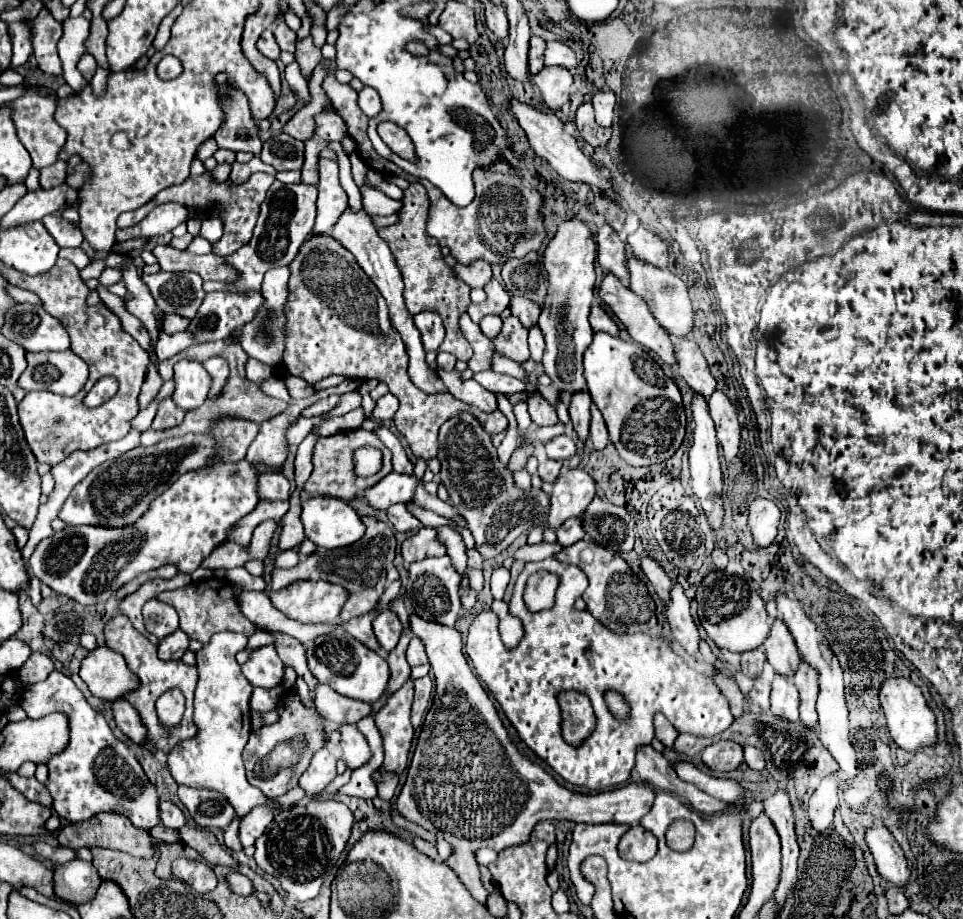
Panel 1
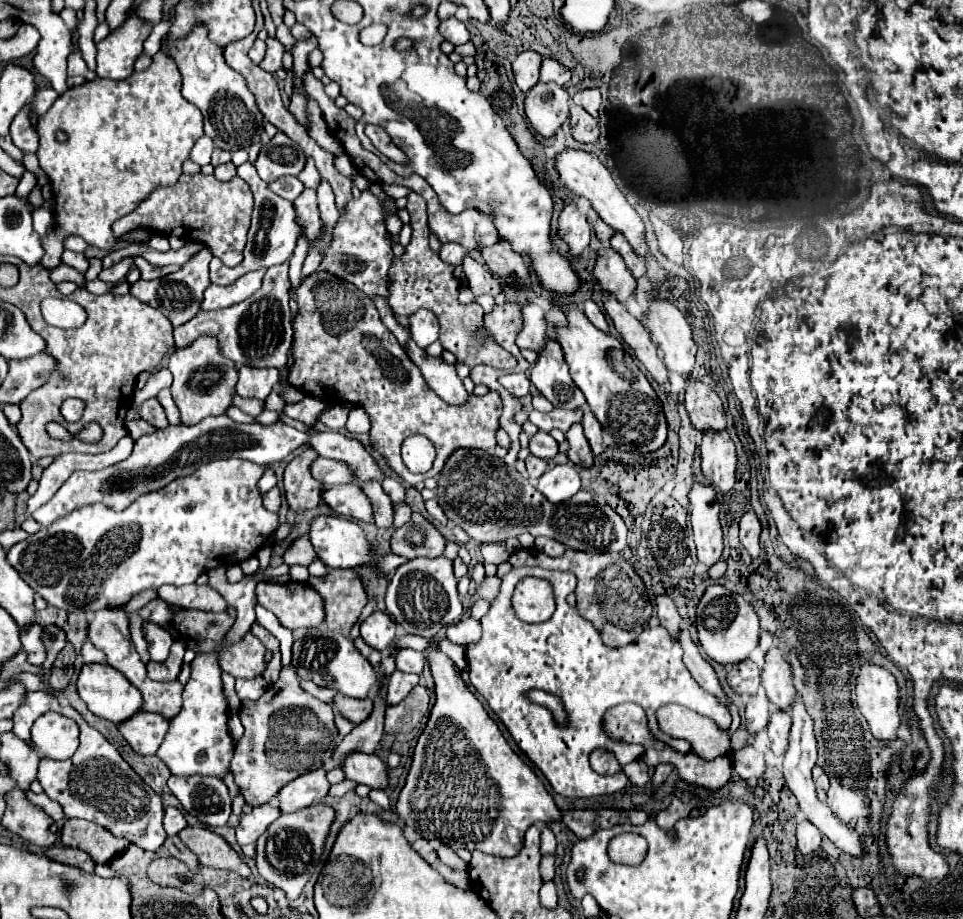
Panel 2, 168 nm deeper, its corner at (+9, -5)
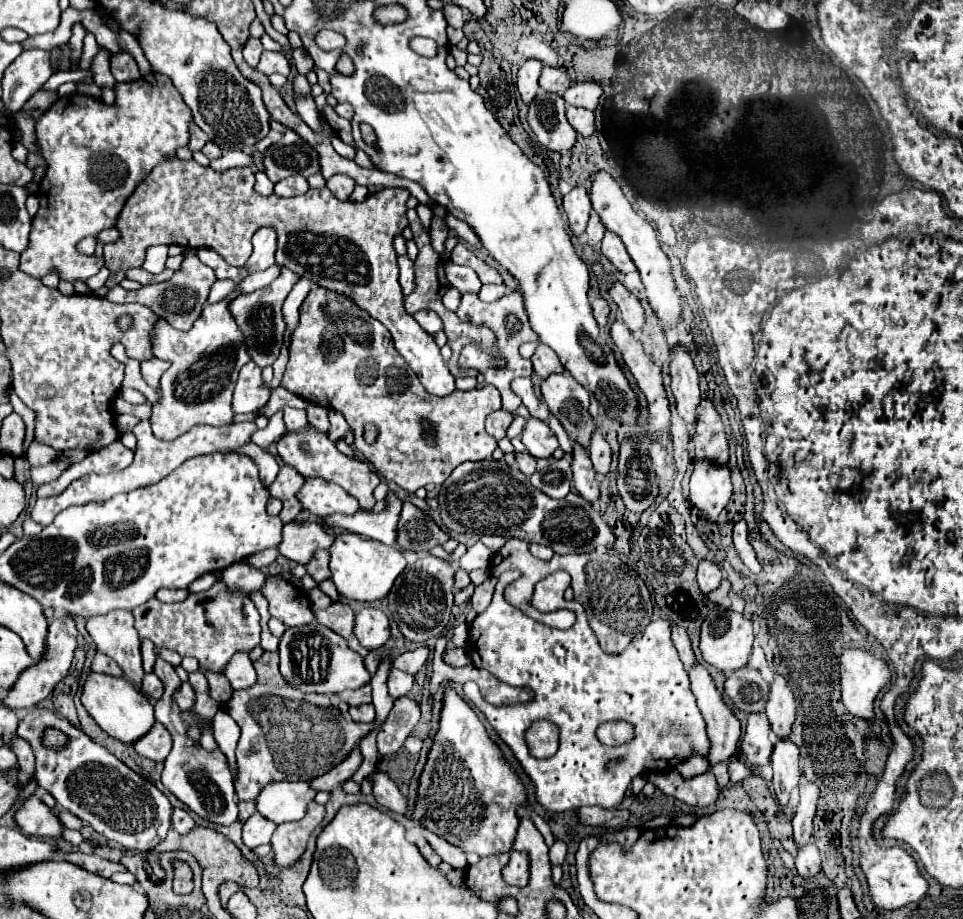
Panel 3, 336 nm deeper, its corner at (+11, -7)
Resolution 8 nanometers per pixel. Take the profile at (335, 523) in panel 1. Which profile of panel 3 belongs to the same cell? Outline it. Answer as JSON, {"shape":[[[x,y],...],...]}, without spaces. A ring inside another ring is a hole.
{"shape":[[[341,533],[335,537],[333,545],[329,547],[331,555],[331,581],[335,583],[337,591],[349,599],[357,601],[375,601],[389,593],[395,577],[405,569],[407,561],[399,549],[393,545],[383,545],[373,539],[365,539],[357,533]]]}

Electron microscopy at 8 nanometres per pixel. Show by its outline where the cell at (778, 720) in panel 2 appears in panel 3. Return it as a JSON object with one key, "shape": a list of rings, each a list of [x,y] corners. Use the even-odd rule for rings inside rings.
{"shape":[[[779,739],[771,755],[771,767],[775,795],[781,805],[787,805],[789,793],[799,785],[803,775],[799,763],[799,747],[791,739]]]}

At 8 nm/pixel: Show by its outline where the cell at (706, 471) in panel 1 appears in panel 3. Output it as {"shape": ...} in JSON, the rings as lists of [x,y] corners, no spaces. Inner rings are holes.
{"shape":[[[705,557],[699,561],[699,569],[697,569],[697,583],[701,587],[701,591],[707,595],[709,591],[713,591],[715,587],[719,587],[721,583],[721,569],[715,563],[713,557]]]}

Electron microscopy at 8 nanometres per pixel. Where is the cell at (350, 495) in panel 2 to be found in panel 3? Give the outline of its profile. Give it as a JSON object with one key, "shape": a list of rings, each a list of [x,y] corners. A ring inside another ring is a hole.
{"shape":[[[305,479],[305,485],[297,497],[301,499],[303,509],[317,517],[329,517],[335,513],[353,515],[359,511],[357,499],[325,479]]]}

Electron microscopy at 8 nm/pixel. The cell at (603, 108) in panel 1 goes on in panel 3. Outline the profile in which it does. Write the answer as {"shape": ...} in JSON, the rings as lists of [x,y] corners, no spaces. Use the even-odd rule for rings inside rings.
{"shape":[[[573,83],[565,91],[563,99],[573,107],[583,107],[583,109],[593,111],[597,107],[597,101],[599,101],[601,93],[603,91],[601,91],[601,87],[597,83]]]}

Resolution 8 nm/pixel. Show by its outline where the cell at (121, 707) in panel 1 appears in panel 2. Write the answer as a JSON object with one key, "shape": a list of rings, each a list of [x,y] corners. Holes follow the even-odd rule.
{"shape":[[[137,713],[119,725],[121,735],[139,755],[155,755],[169,729],[169,721],[157,713]]]}

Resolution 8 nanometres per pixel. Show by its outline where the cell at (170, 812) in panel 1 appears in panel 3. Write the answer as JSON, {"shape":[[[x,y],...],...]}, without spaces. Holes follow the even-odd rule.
{"shape":[[[173,809],[171,827],[173,827],[177,833],[185,835],[185,833],[189,833],[189,831],[195,827],[195,821],[189,817],[187,811],[183,811],[183,809]]]}

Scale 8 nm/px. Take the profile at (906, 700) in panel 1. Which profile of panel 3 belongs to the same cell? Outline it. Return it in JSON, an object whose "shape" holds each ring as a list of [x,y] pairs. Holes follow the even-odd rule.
{"shape":[[[847,649],[841,655],[839,673],[841,673],[841,701],[847,707],[847,711],[865,721],[875,719],[873,703],[875,703],[877,695],[891,683],[891,671],[885,665],[885,661],[881,661],[873,653],[861,651],[861,649]]]}

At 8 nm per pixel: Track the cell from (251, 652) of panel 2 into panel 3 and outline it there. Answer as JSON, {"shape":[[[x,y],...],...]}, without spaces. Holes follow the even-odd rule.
{"shape":[[[217,581],[209,591],[189,595],[181,603],[167,605],[157,599],[149,599],[149,603],[143,603],[137,611],[133,611],[133,617],[139,637],[151,639],[155,647],[173,649],[181,657],[195,657],[201,671],[223,673],[235,653],[251,653],[251,649],[261,641],[259,613],[253,601],[245,595],[225,591],[221,581]]]}

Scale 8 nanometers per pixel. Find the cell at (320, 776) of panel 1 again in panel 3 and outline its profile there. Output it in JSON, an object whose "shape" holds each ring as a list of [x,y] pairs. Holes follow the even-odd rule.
{"shape":[[[277,781],[269,783],[257,799],[257,811],[273,823],[297,821],[305,815],[307,805],[313,801],[317,791],[307,781]]]}

